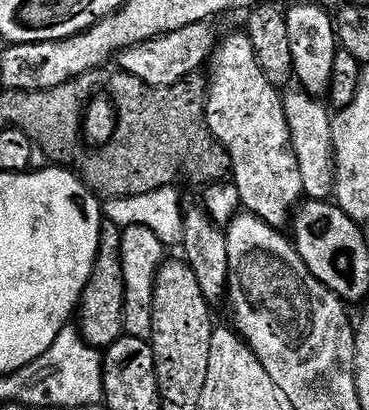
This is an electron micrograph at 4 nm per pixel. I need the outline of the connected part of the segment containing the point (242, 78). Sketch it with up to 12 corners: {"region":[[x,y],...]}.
{"region":[[222,36],[207,127],[245,207],[286,228],[304,193],[280,88]]}

